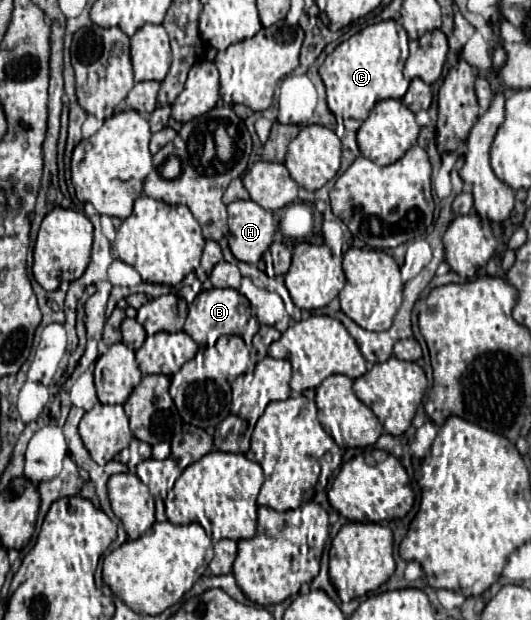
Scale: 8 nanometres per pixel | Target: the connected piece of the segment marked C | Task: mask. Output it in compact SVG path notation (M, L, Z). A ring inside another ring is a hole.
M381 21L367 25L337 49L327 55L319 67L319 75L327 87L327 105L335 117L341 119L367 119L375 103L383 99L401 99L409 87L403 77L403 65L409 56L409 39L397 21Z

